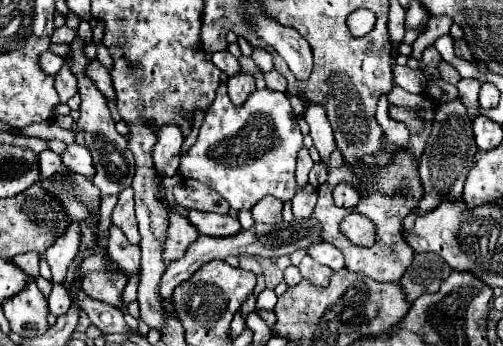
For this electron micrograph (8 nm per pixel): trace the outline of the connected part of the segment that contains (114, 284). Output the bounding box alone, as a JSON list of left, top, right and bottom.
[81,272,127,308]

